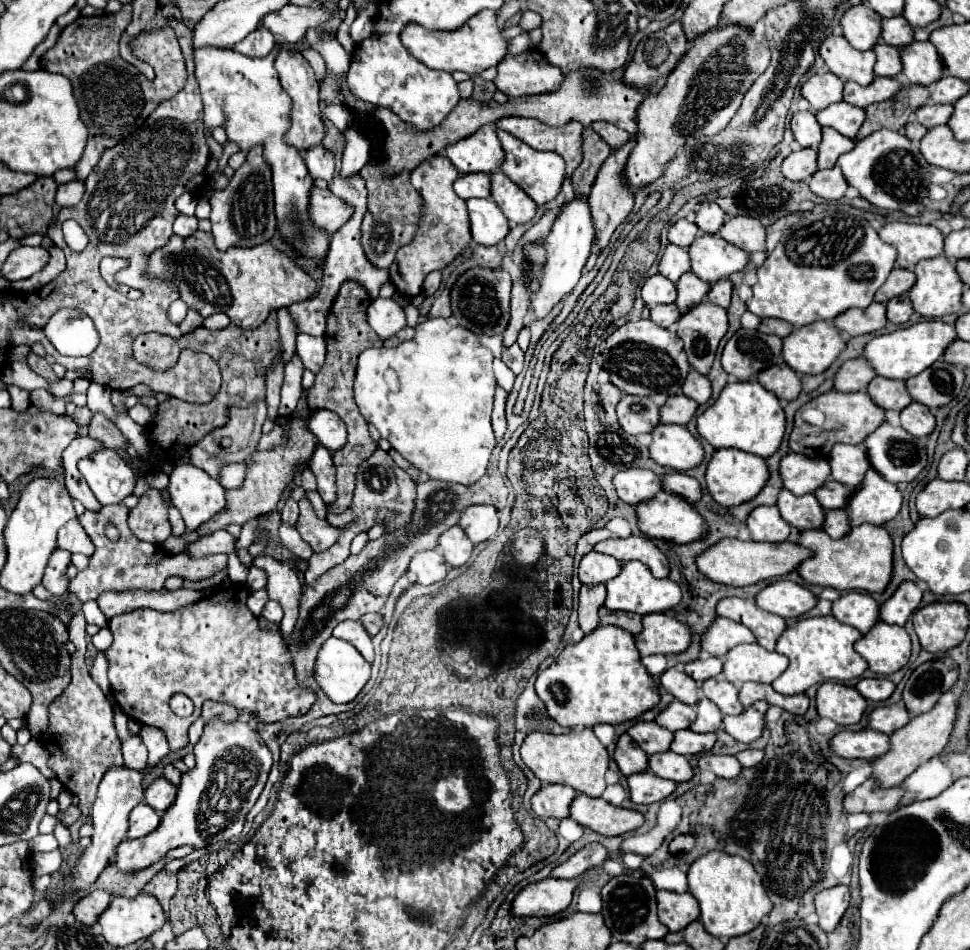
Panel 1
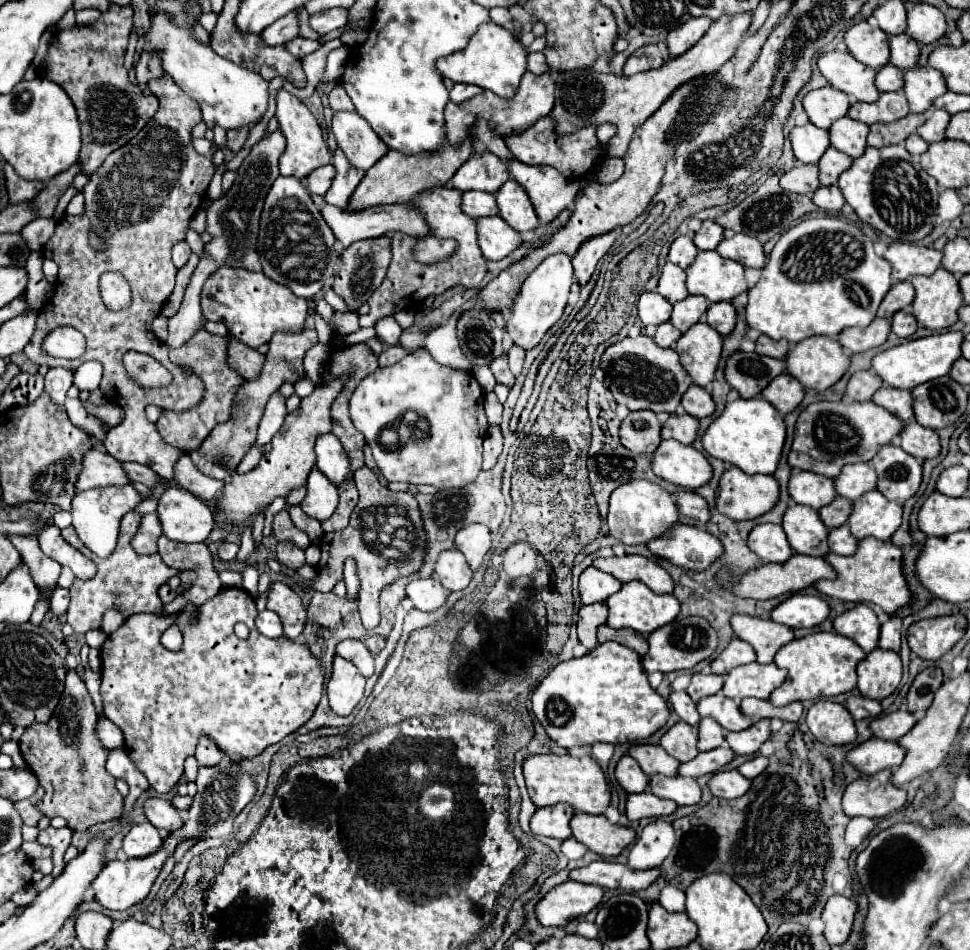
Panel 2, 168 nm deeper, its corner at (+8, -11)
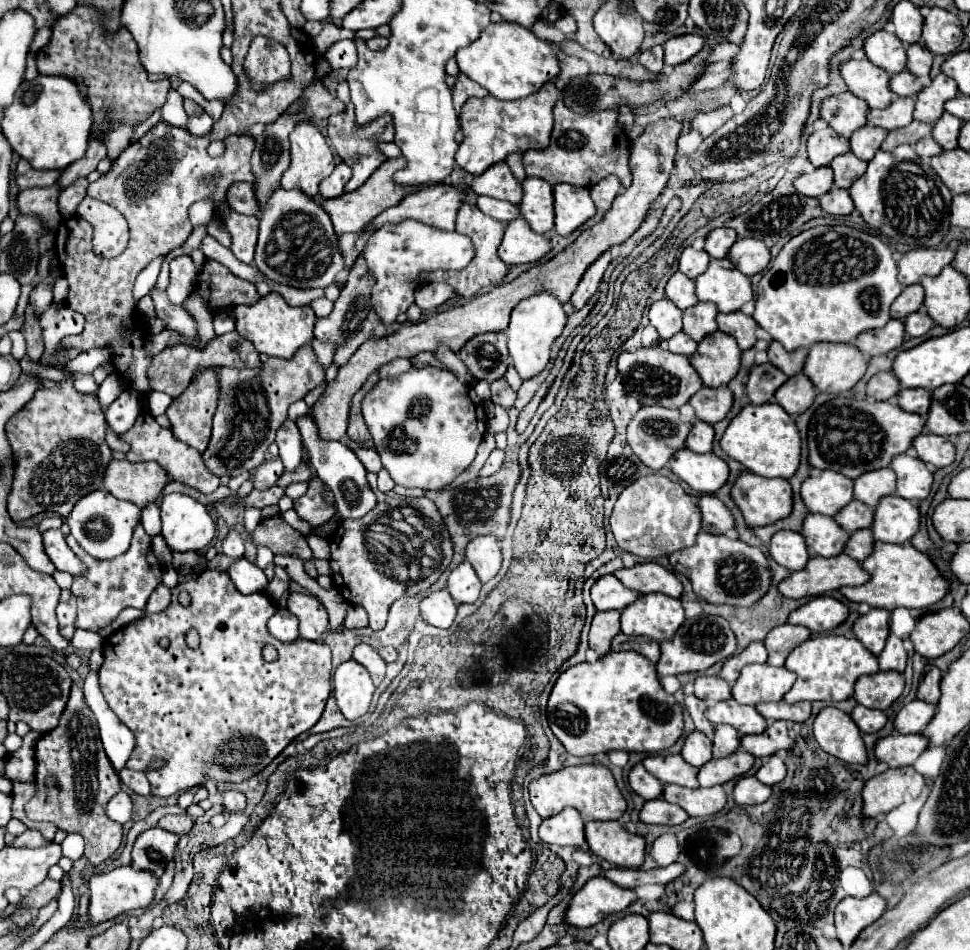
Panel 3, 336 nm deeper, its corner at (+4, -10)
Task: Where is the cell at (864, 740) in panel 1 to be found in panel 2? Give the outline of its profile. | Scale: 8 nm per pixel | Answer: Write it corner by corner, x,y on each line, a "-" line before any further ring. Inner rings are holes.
868,739
860,745
856,745
850,753
848,759
850,763
860,771
860,773
878,773
882,769
898,767
906,757
906,749
898,745
898,741
884,741
884,739

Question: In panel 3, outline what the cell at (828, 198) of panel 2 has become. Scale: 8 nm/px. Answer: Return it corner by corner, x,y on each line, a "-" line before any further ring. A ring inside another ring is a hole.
834,188
834,190
826,192
820,198
820,206
828,214
834,214
834,216
844,216
844,214
850,214
854,210
854,202
852,202
848,190
842,190
842,188

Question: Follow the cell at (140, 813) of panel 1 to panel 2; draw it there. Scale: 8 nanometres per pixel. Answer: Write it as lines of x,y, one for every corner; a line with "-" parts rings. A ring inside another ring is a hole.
138,823
134,825
128,835
124,837
124,853
128,857
140,859
146,855
152,855
154,851
158,851
162,845
162,837
160,831
152,825
152,823

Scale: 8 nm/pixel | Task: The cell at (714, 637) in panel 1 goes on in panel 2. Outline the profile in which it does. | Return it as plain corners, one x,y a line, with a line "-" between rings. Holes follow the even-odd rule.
732,639
732,643
712,661
712,671
718,673
718,675
724,675
728,671
732,671
734,667
738,665
744,665
744,663
752,663
756,661
756,653
754,649
746,643
746,641
740,641
740,639

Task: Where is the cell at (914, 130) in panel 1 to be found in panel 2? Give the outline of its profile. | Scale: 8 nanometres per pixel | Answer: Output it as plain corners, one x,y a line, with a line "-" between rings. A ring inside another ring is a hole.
910,135
910,137
904,141
904,147
906,147
906,151
908,151
910,155
918,157
918,155
922,155
924,151
928,151
930,145
928,145
922,137
918,137
918,135

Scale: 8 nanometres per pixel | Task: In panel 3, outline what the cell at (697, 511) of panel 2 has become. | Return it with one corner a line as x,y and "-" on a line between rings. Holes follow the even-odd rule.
712,494
698,498
698,508
702,514
702,530
708,534
726,534
734,528
734,518
728,508

